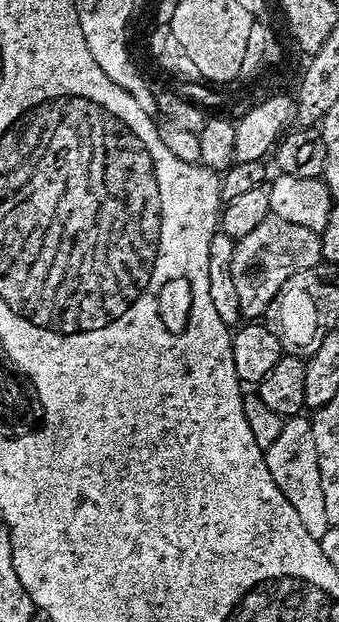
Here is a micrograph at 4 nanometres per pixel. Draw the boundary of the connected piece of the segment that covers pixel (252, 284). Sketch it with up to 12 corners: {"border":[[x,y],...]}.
{"border":[[267,214],[232,252],[242,317],[323,261],[319,231]]}

